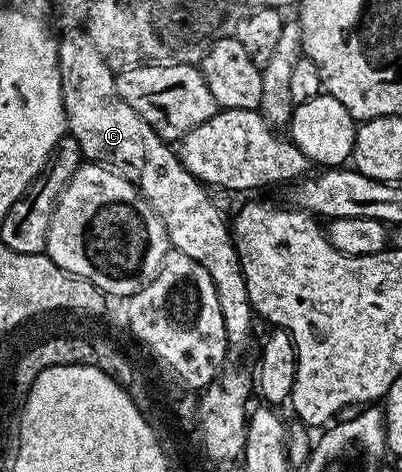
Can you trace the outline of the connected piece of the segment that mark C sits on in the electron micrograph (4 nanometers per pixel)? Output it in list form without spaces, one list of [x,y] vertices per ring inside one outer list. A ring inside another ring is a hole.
[[[90,32],[67,33],[63,38],[61,36],[58,38],[57,44],[59,86],[67,120],[67,133],[73,139],[77,139],[77,147],[81,147],[83,157],[88,162],[106,165],[107,168],[115,170],[145,198],[149,207],[157,215],[157,219],[161,219],[170,248],[174,252],[189,255],[191,259],[197,259],[201,267],[205,267],[205,271],[209,273],[215,284],[217,303],[221,307],[221,319],[225,321],[228,346],[245,344],[247,336],[251,333],[251,317],[253,318],[251,300],[247,295],[243,268],[231,238],[228,218],[223,218],[222,211],[215,206],[214,199],[207,194],[208,186],[187,171],[179,160],[178,152],[168,142],[162,141],[157,131],[153,131],[153,127],[149,127],[149,123],[145,123],[141,115],[137,115],[137,111],[133,111],[133,107],[129,107],[129,103],[121,99],[115,82],[116,70],[111,69],[109,63],[105,63],[101,51],[97,51],[93,43]]]

